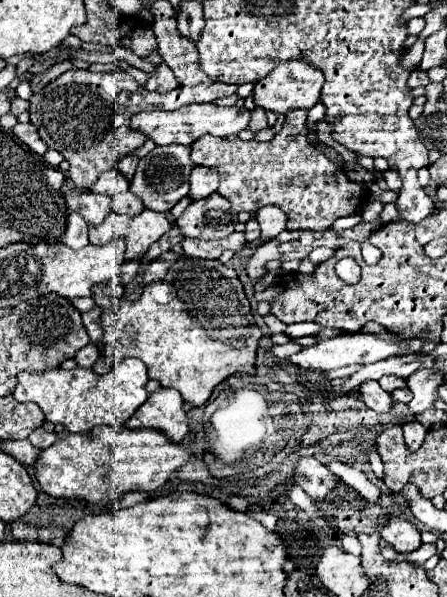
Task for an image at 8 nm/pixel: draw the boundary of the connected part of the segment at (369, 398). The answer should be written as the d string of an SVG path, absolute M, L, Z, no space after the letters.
M364 381L364 383L360 385L358 393L362 395L364 403L366 403L370 409L374 409L376 413L384 413L384 411L390 409L390 405L392 405L390 395L378 385L378 381Z

